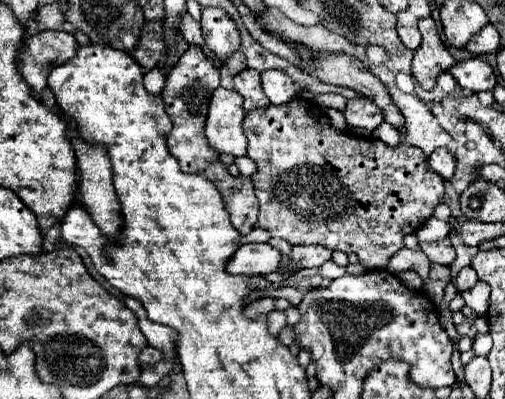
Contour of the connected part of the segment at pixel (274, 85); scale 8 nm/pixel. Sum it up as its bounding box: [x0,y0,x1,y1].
[261,71,297,105]

